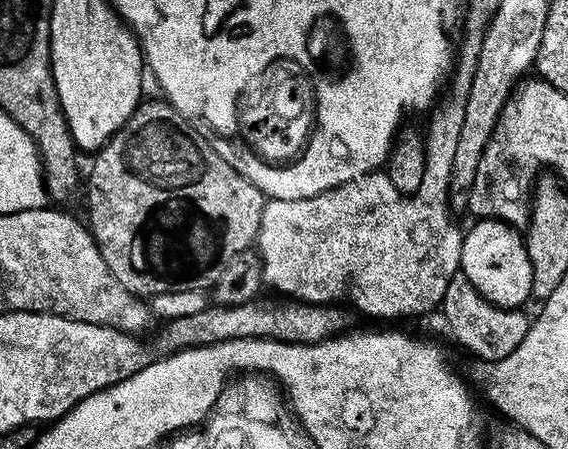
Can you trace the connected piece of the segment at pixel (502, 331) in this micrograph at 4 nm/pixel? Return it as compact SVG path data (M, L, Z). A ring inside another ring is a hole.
M461 272L452 276L452 280L448 280L448 289L444 292L444 300L440 307L440 314L446 317L455 340L468 353L474 354L470 356L483 362L495 362L516 352L520 340L528 336L528 328L532 321L531 315L526 315L526 312L522 308L492 304L484 296L480 296L476 288L472 288L470 281Z

